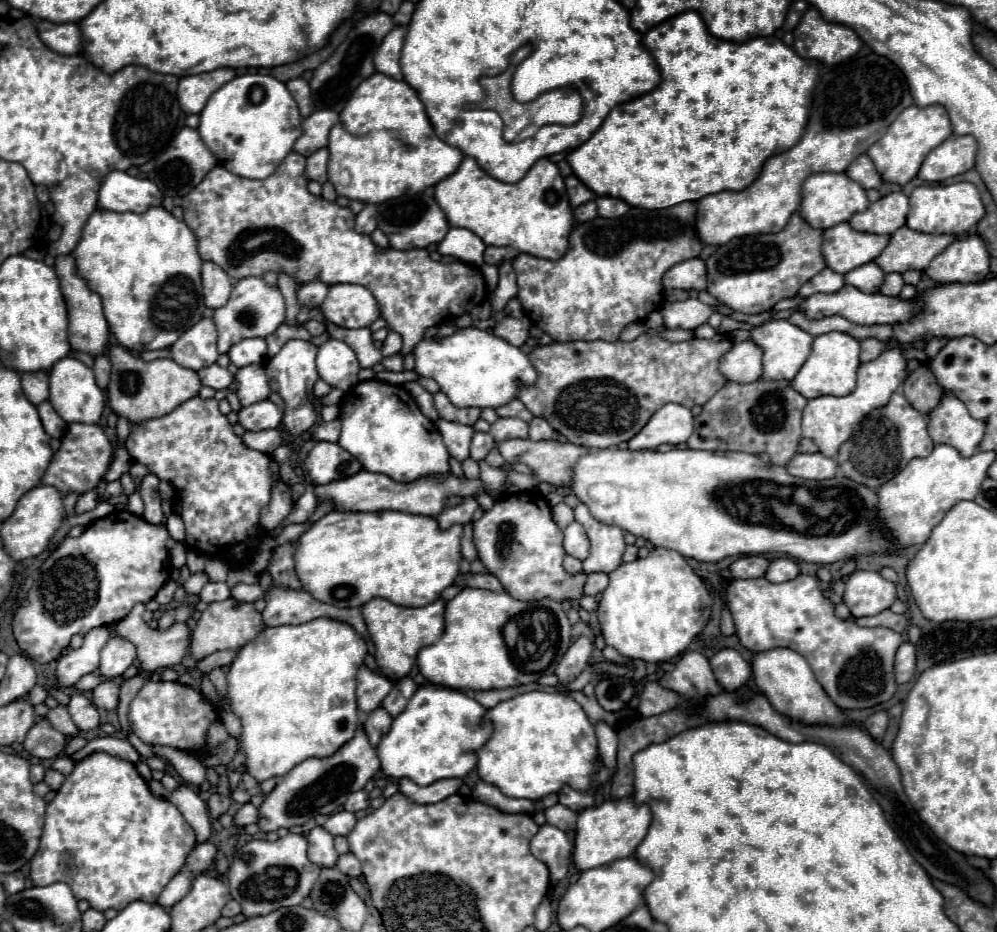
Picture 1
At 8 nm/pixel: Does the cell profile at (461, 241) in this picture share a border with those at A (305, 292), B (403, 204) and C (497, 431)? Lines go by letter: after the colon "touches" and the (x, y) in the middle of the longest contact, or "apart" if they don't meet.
A: apart
B: touches (443, 237)
C: apart

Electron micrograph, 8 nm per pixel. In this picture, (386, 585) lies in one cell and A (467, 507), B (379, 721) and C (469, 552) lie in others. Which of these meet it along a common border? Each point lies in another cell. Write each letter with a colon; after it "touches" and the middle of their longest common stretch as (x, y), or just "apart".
A: touches (445, 529)
B: apart
C: touches (460, 542)

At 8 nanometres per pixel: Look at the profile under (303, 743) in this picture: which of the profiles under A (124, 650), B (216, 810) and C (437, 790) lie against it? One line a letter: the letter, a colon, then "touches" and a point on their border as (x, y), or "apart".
A: apart
B: apart
C: apart

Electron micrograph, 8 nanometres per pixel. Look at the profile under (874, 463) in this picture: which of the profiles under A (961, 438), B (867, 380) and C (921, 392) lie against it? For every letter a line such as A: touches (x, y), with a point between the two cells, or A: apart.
A: touches (928, 432)
B: touches (863, 417)
C: touches (912, 405)

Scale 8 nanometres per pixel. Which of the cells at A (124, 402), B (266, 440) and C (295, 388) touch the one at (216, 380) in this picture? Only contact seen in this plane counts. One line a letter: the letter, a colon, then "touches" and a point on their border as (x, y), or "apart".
A: touches (199, 378)
B: apart
C: apart

